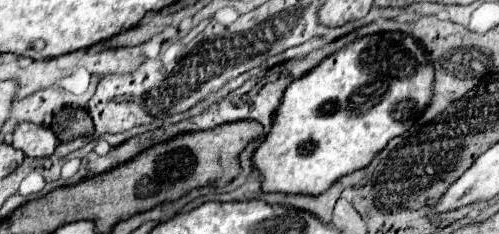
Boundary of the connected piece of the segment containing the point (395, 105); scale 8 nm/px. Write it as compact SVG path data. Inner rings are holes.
M380 32L358 38L322 60L300 80L292 80L272 118L272 130L256 146L252 162L262 178L262 192L318 196L338 178L366 168L372 158L396 136L404 134L432 98L434 70L428 52L414 38L400 32Z

